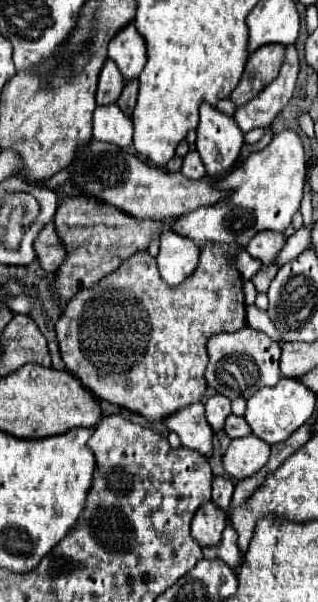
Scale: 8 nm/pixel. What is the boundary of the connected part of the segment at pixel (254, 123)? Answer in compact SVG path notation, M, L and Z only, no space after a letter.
M288 45L282 67L280 67L280 75L264 91L260 91L256 99L236 109L234 119L244 133L256 127L268 127L274 121L274 117L282 111L282 107L290 101L294 93L298 69L300 65L298 65L296 49L294 45Z

